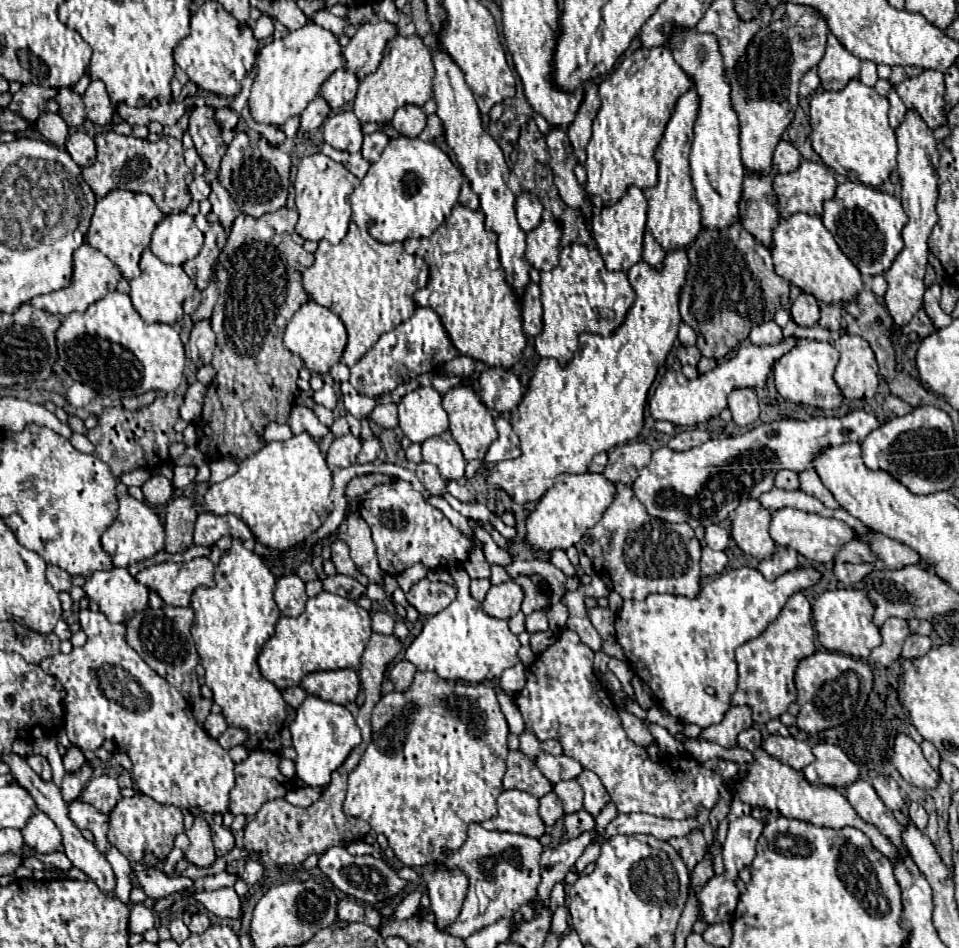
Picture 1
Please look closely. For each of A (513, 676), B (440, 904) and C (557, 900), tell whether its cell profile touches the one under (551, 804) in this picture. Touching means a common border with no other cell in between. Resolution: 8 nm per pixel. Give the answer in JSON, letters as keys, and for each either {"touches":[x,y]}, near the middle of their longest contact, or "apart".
{"A":"apart","B":"apart","C":"apart"}

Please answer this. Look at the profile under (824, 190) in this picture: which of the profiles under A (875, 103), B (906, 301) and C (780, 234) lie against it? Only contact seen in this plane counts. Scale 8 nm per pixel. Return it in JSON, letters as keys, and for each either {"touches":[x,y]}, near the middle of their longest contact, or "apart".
{"A":{"touches":[827,166]},"B":"apart","C":{"touches":[801,212]}}

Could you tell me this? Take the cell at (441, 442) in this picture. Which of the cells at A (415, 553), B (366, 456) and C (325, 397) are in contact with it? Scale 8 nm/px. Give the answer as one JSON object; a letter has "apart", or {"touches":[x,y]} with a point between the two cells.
{"A":"apart","B":"apart","C":"apart"}

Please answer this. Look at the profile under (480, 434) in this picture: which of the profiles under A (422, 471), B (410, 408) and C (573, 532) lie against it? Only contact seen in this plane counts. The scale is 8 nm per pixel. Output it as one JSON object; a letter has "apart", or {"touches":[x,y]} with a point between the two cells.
{"A":"apart","B":{"touches":[445,412]},"C":"apart"}

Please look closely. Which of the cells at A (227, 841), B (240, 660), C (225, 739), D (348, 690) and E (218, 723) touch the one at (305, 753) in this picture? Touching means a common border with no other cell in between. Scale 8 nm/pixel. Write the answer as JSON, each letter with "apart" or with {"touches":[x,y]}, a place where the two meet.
{"A":"apart","B":{"touches":[289,727]},"C":"apart","D":{"touches":[326,700]},"E":"apart"}

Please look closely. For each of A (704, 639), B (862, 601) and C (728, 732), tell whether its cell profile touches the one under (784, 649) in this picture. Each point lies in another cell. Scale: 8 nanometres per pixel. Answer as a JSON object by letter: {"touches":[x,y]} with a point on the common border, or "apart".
{"A":{"touches":[754,638]},"B":{"touches":[813,626]},"C":{"touches":[748,707]}}

